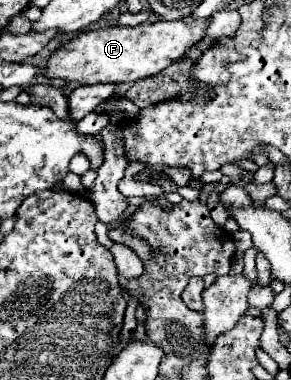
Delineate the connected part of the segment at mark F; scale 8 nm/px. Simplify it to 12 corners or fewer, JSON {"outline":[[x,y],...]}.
{"outline":[[209,19],[85,31],[47,61],[67,83],[135,83],[179,61]]}

